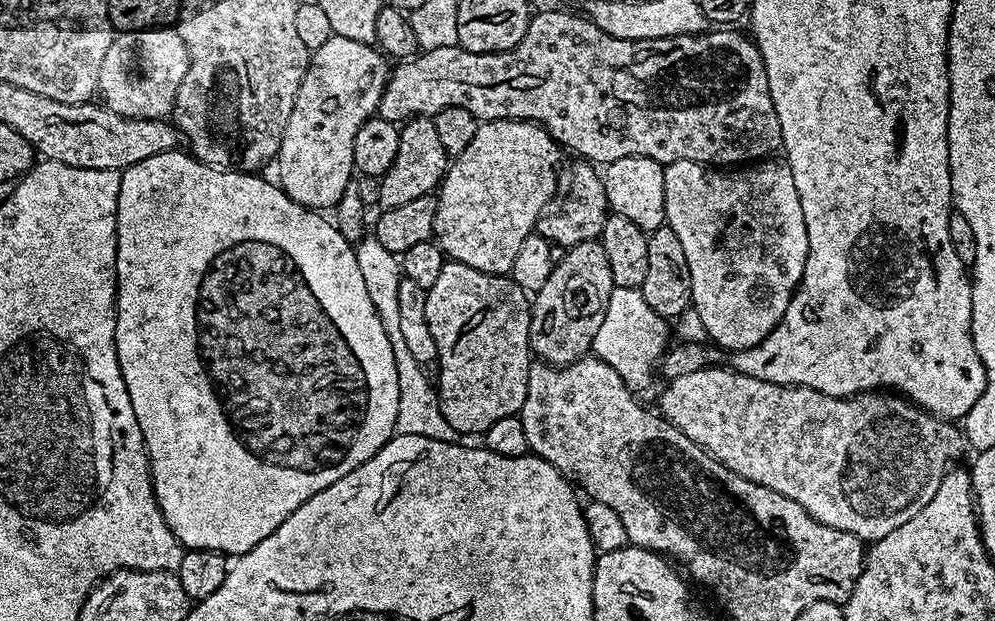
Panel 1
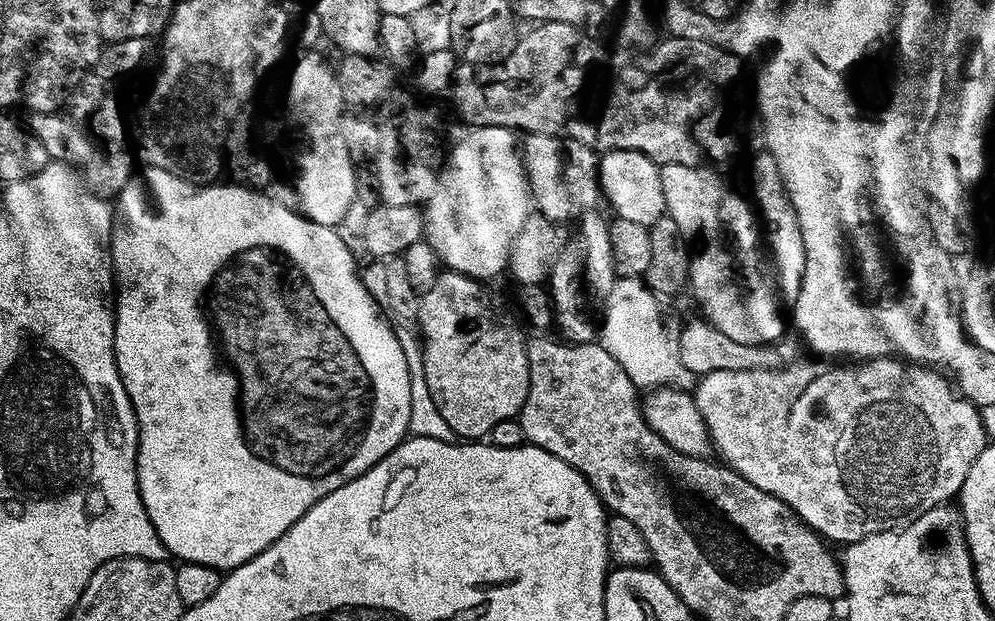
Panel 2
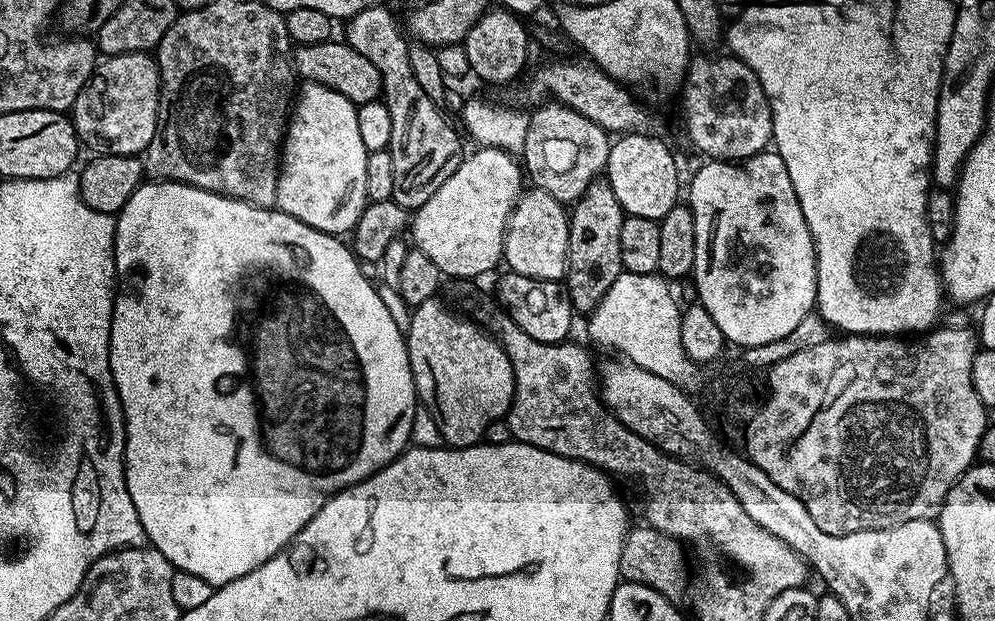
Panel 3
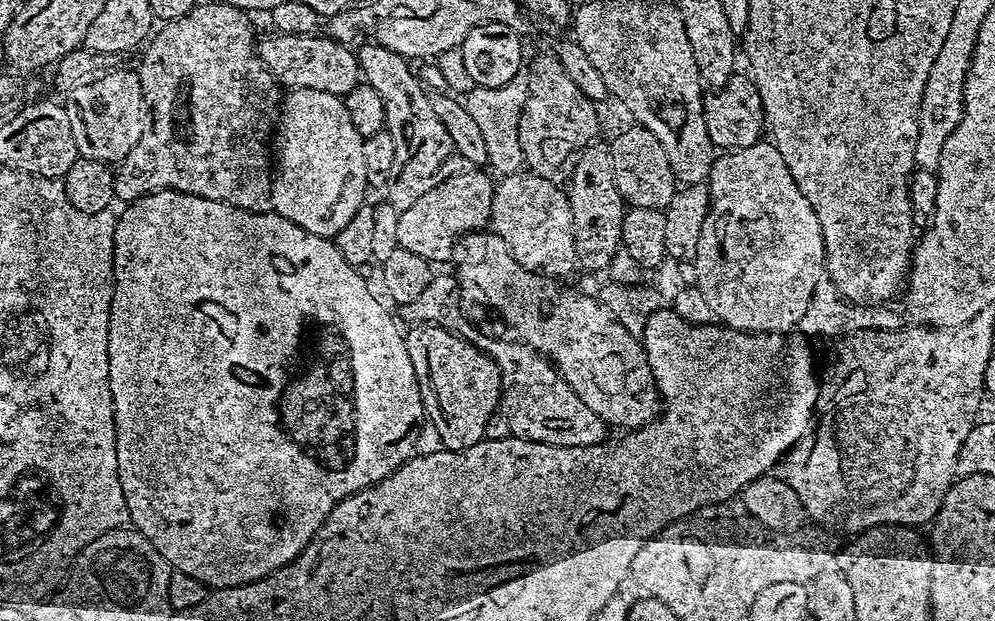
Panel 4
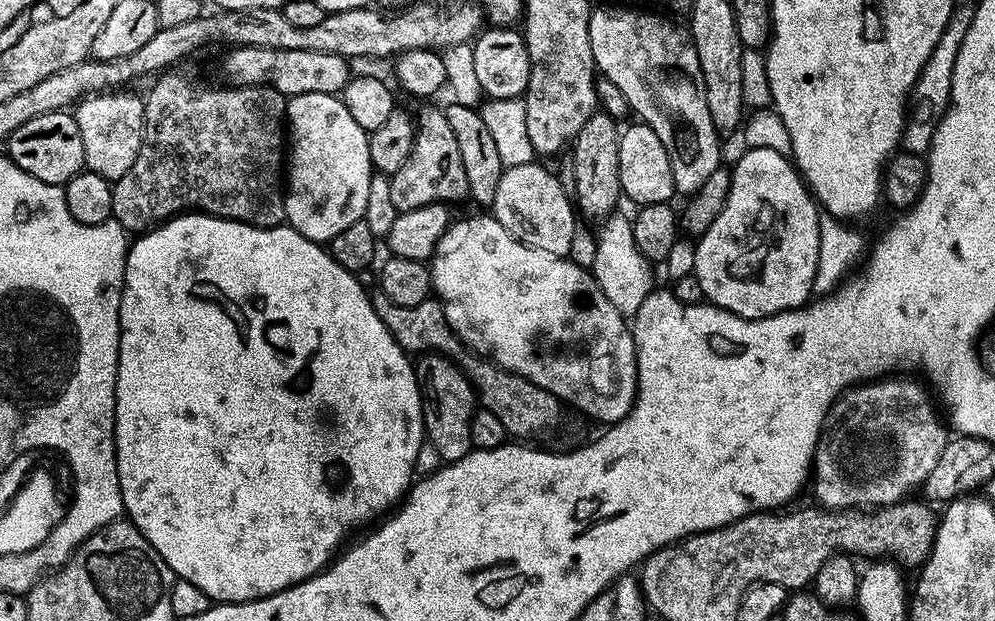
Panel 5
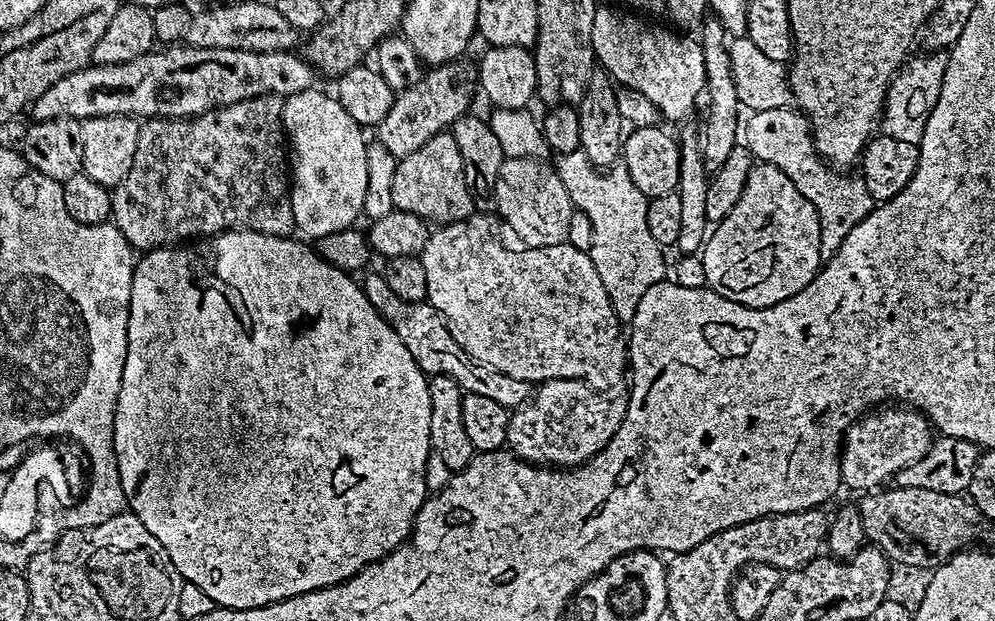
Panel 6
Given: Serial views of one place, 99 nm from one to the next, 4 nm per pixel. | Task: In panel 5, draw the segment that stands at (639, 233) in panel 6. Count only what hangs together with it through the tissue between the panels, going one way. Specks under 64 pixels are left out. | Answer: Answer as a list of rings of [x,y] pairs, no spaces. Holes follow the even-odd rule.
[[[609,215],[603,221],[605,224],[600,232],[594,262],[590,264],[590,268],[601,295],[609,299],[611,307],[626,318],[632,318],[641,302],[654,290],[653,265],[636,247],[631,221],[626,216],[624,218],[616,215]]]

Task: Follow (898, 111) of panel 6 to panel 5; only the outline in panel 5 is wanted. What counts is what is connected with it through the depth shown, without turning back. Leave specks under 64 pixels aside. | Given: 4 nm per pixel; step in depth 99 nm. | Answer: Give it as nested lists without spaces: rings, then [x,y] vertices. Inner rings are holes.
[[[961,3],[954,9],[942,38],[938,38],[938,46],[934,46],[926,66],[920,72],[916,84],[912,87],[910,103],[906,109],[907,119],[904,122],[903,151],[917,154],[927,153],[928,145],[931,144],[932,135],[936,129],[936,123],[944,117],[944,111],[948,109],[948,95],[952,89],[954,60],[960,49],[962,38],[966,38],[966,30],[970,30],[972,10],[973,5],[971,3]]]

